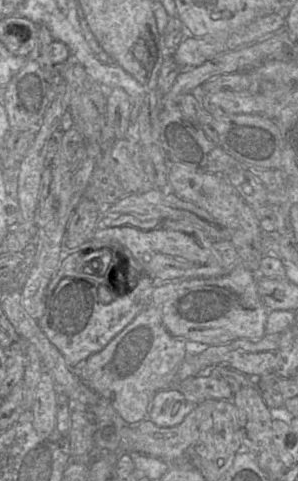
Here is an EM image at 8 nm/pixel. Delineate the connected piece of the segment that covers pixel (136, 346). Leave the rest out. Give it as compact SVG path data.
M150 303L103 350L91 355L86 362L82 361L72 369L91 389L109 400L124 421L129 425L137 425L148 418L155 394L172 387L175 375L186 357L186 340L178 339L167 331L163 324L161 309Z

